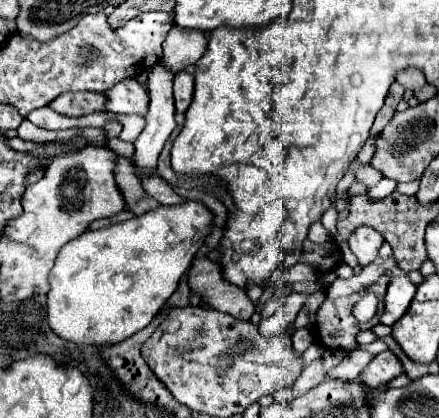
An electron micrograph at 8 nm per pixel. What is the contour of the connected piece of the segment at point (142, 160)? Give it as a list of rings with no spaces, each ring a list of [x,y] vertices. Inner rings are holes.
[[[154,65],[148,71],[148,91],[150,91],[150,109],[146,113],[146,127],[144,131],[138,135],[138,139],[134,141],[134,165],[138,167],[140,173],[152,175],[156,169],[156,159],[168,139],[168,135],[174,131],[176,121],[174,121],[174,97],[172,97],[172,79],[174,75],[170,71],[166,71],[160,65]]]

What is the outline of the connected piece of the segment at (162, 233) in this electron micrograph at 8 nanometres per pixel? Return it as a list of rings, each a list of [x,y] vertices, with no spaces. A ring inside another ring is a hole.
[[[188,201],[176,207],[158,207],[146,215],[132,217],[130,221],[116,223],[100,231],[86,231],[72,239],[60,251],[56,265],[48,275],[48,327],[60,339],[78,345],[114,345],[132,337],[156,317],[166,299],[176,291],[182,273],[192,265],[196,251],[202,247],[210,225],[212,213],[202,203]]]

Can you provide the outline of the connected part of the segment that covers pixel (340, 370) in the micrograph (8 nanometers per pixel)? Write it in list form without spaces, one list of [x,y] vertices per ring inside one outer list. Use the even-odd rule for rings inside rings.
[[[352,351],[350,355],[346,355],[340,365],[332,367],[328,371],[328,377],[332,379],[342,379],[342,381],[354,381],[362,369],[372,361],[372,353],[366,353],[366,351]]]

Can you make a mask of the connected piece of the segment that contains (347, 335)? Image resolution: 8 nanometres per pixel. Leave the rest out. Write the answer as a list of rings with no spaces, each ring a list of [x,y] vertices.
[[[354,293],[350,297],[324,301],[316,317],[316,331],[322,345],[326,345],[328,349],[352,349],[356,345],[356,333],[362,329],[372,329],[378,323],[376,319],[360,323],[352,315],[352,307],[358,299],[360,295]]]

